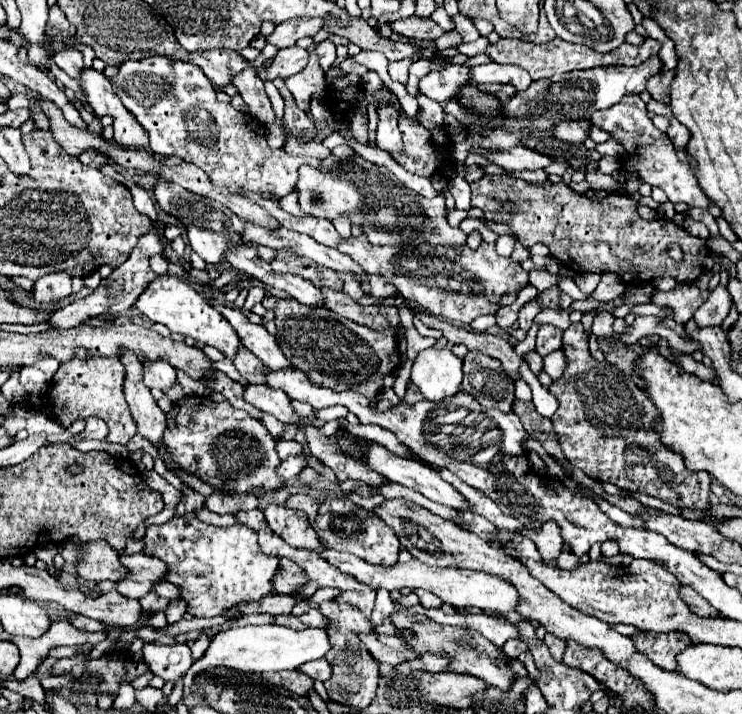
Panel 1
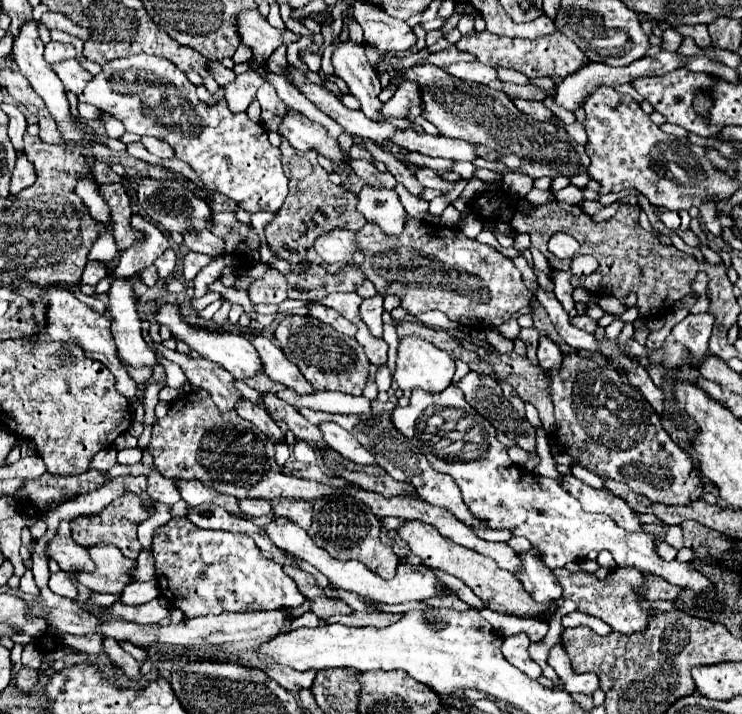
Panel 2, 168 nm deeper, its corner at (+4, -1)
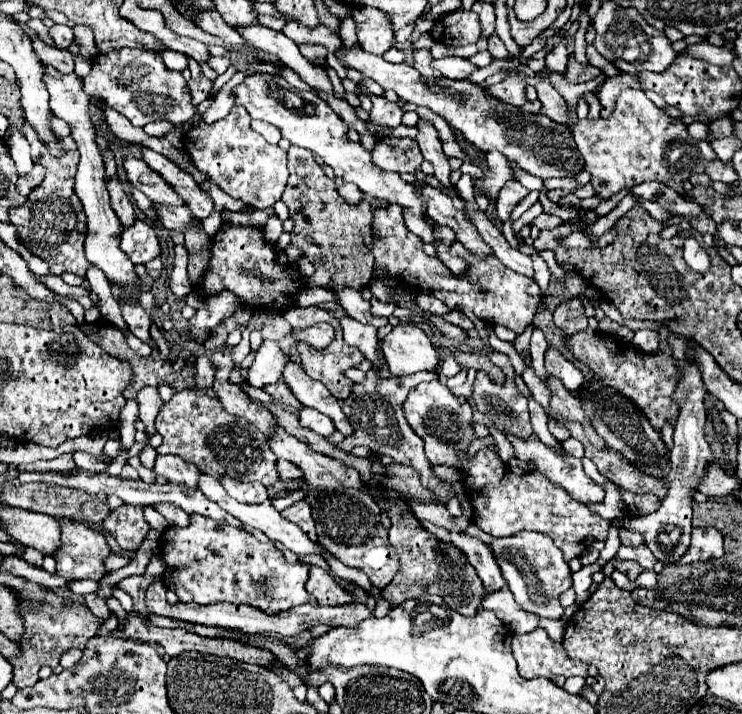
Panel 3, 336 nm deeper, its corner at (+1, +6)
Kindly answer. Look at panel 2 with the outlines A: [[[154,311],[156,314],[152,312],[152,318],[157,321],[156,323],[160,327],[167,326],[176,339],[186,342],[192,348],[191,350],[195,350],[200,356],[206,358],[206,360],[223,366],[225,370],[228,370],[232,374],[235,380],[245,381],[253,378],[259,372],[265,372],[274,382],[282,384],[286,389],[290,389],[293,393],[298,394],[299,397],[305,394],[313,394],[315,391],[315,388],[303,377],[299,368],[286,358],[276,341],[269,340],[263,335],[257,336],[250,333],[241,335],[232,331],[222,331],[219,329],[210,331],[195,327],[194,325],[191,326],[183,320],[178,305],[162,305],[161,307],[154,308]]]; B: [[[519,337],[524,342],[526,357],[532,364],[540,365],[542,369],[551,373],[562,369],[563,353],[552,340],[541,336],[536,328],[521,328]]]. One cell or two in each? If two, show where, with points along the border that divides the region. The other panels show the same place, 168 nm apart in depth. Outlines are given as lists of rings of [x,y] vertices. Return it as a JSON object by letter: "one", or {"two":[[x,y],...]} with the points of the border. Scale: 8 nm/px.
{"A":{"two":[[246,335],[246,338],[259,355],[263,371]]},"B":{"two":[[541,336],[538,339],[536,351],[538,364]]}}

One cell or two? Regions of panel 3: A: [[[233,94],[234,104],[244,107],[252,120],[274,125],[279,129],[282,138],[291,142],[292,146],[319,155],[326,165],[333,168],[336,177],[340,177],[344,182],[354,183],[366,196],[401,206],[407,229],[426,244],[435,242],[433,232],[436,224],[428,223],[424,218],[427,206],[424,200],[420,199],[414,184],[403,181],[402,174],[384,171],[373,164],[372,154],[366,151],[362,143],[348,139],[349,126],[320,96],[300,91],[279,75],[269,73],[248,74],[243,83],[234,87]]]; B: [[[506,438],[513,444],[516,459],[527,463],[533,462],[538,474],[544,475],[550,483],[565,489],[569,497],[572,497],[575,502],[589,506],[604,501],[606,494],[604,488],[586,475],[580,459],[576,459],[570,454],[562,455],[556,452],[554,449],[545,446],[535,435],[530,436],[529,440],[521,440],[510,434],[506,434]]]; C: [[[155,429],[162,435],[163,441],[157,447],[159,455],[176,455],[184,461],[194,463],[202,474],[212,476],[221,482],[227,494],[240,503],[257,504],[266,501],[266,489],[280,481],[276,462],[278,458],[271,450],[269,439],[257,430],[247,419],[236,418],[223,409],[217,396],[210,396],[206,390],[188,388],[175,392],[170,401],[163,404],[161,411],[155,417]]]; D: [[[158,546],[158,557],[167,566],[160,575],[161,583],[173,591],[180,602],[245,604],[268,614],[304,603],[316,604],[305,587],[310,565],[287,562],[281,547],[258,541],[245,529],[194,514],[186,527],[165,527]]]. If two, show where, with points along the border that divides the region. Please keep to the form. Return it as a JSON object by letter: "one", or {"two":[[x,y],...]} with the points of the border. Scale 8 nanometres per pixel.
{"A":"one","B":"one","C":{"two":[[219,480],[224,476],[242,481],[257,481],[266,488]]},"D":"one"}

